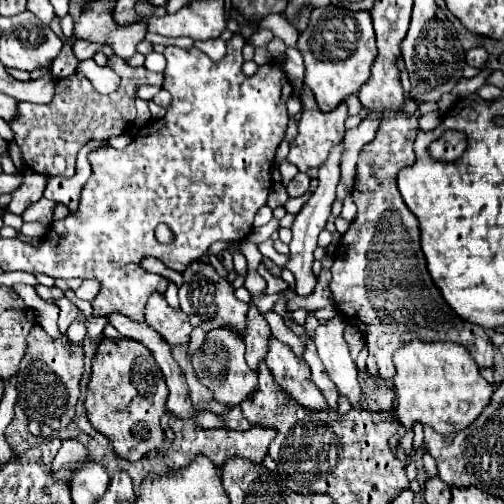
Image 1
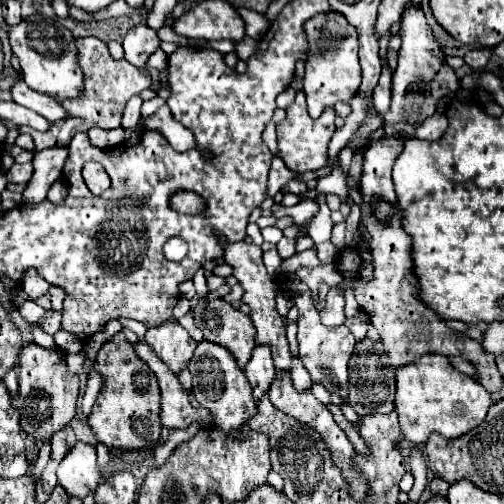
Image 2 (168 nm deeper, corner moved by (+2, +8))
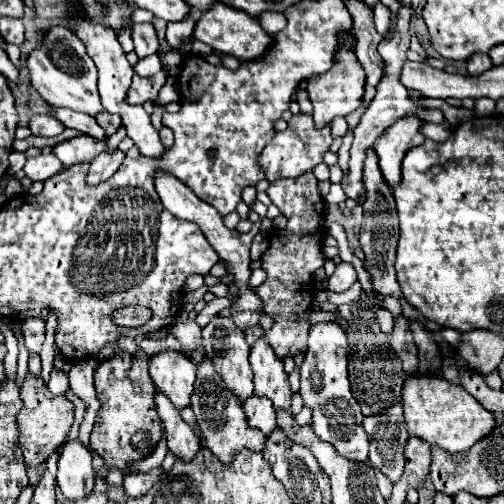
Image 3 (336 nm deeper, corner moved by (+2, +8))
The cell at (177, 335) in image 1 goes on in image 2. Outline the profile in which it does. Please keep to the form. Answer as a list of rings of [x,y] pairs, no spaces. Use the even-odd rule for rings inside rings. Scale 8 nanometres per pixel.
[[[174,318],[164,322],[162,326],[150,328],[144,340],[152,348],[152,352],[160,360],[164,360],[170,372],[174,372],[176,376],[188,366],[196,348],[196,342]]]

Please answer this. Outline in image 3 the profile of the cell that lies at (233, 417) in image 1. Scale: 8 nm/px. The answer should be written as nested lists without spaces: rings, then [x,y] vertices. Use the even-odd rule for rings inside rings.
[[[156,392],[156,410],[158,410],[158,416],[160,416],[162,426],[164,426],[168,448],[176,456],[190,460],[200,448],[200,438],[192,432],[190,424],[182,420],[178,408],[162,392]]]

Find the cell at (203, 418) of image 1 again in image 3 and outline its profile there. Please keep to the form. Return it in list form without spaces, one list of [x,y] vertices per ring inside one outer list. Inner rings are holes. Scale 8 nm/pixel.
[[[162,466],[154,468],[152,472],[146,472],[146,474],[136,474],[136,472],[126,474],[124,476],[124,488],[126,488],[128,496],[132,496],[132,498],[144,496],[160,480],[162,474],[164,474],[164,468]]]

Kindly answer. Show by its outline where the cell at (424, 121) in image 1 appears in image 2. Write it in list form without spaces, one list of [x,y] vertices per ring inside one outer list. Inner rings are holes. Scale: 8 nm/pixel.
[[[434,114],[426,118],[426,122],[416,130],[416,138],[420,140],[438,140],[448,128],[448,120],[442,114]]]

